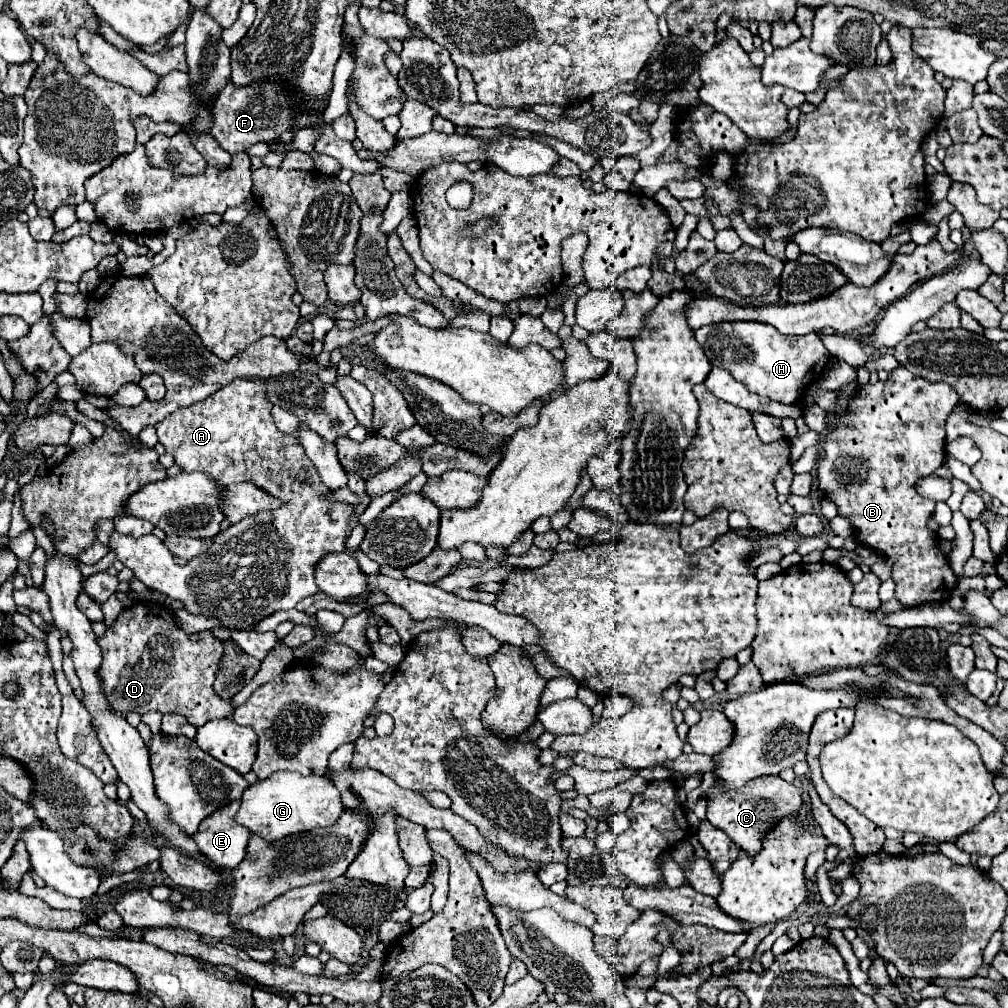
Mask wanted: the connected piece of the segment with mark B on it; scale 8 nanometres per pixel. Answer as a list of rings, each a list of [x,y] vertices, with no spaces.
[[[898,366],[890,372],[886,382],[876,382],[864,386],[862,394],[850,404],[854,412],[852,418],[840,418],[832,422],[832,430],[820,444],[820,464],[818,464],[818,488],[832,496],[838,504],[838,514],[850,518],[858,544],[866,544],[890,558],[896,558],[892,566],[892,580],[896,582],[896,596],[902,604],[916,606],[930,600],[948,600],[950,592],[956,588],[956,576],[948,566],[946,556],[938,550],[938,536],[926,528],[928,518],[934,512],[934,502],[918,496],[912,484],[918,478],[930,476],[946,460],[946,434],[944,422],[948,412],[958,402],[958,392],[950,384],[922,380],[910,374],[906,368]]]

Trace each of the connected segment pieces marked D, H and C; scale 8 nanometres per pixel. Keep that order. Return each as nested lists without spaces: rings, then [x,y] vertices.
[[[134,604],[124,608],[112,628],[98,640],[102,648],[100,678],[104,682],[110,706],[118,714],[130,710],[144,714],[150,710],[180,712],[194,726],[202,726],[214,718],[232,714],[230,700],[222,700],[212,690],[218,660],[222,656],[222,642],[212,638],[212,632],[186,634],[178,628],[174,616],[164,606]]]
[[[722,322],[694,330],[694,338],[704,346],[712,366],[732,372],[736,380],[746,384],[754,394],[766,396],[782,404],[798,404],[806,392],[806,384],[814,382],[830,360],[830,352],[820,336],[782,336],[770,324],[758,322]]]
[[[758,776],[744,786],[744,798],[742,798],[742,788],[720,792],[708,798],[706,818],[712,826],[724,830],[742,850],[756,854],[762,848],[760,840],[764,832],[770,830],[782,816],[798,812],[800,806],[802,806],[802,798],[794,784],[784,782],[780,776]]]

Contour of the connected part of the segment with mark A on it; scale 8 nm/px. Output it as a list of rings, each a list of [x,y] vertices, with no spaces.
[[[238,378],[206,400],[168,414],[156,424],[156,430],[158,442],[166,448],[168,454],[174,456],[176,464],[182,466],[184,472],[204,472],[218,480],[218,484],[254,482],[256,486],[264,488],[284,502],[280,510],[260,512],[258,516],[248,516],[242,522],[232,524],[228,530],[216,536],[214,546],[206,554],[190,560],[184,566],[178,566],[174,562],[170,550],[154,534],[132,538],[114,532],[110,538],[110,550],[116,552],[116,558],[122,560],[124,566],[128,566],[134,576],[140,578],[148,588],[158,590],[172,600],[180,600],[190,614],[216,618],[220,626],[228,628],[230,632],[252,630],[262,618],[272,616],[278,610],[292,610],[302,598],[316,594],[318,586],[314,582],[314,566],[324,554],[346,550],[346,528],[354,512],[352,504],[324,500],[324,494],[328,494],[330,490],[320,482],[320,476],[316,474],[308,456],[302,452],[302,446],[298,446],[292,436],[282,434],[276,428],[270,414],[272,404],[266,400],[264,394],[264,380]]]

